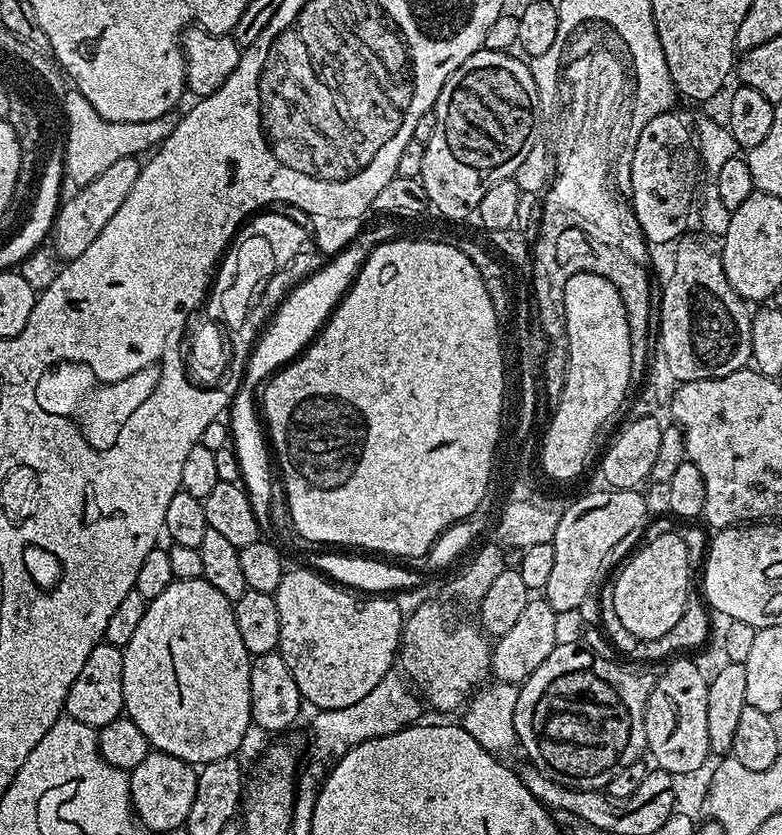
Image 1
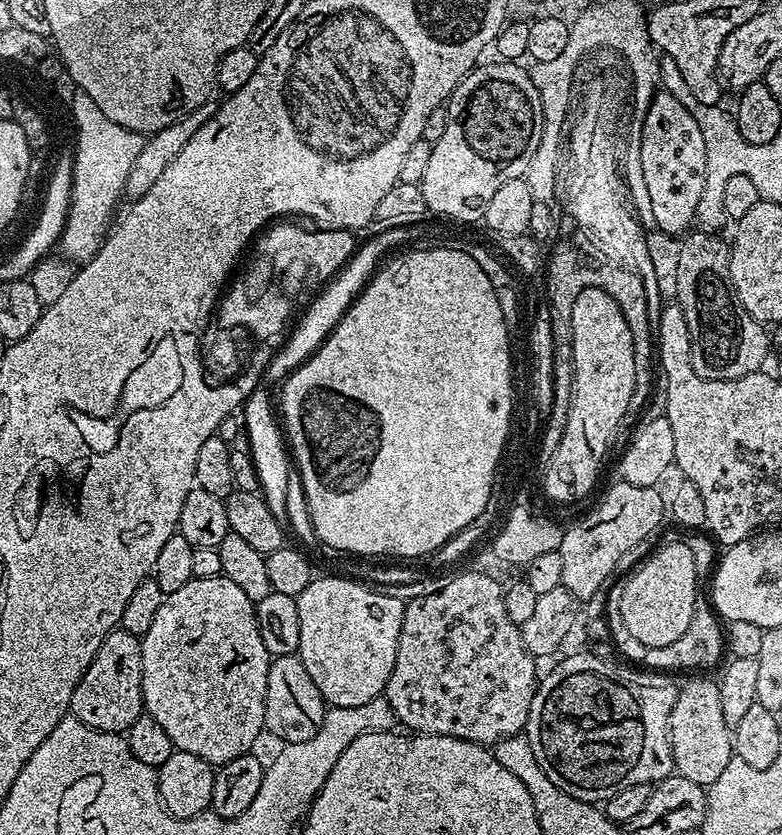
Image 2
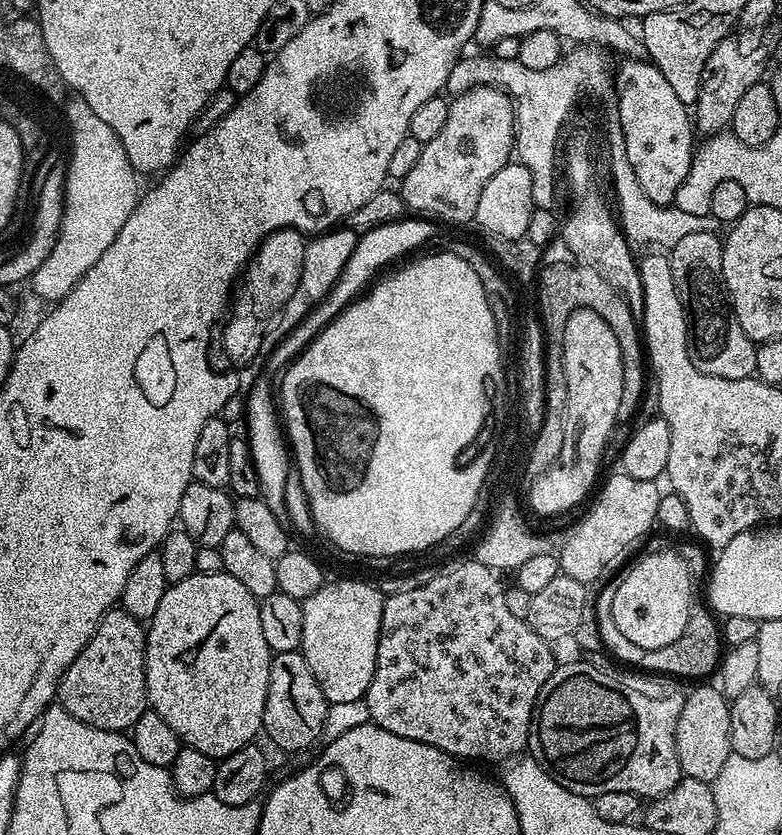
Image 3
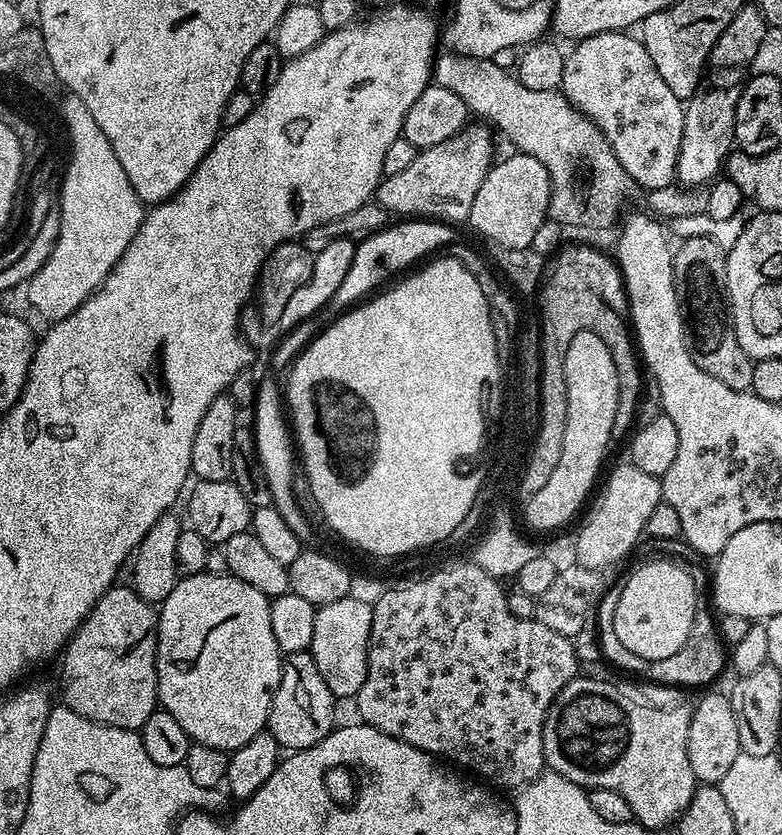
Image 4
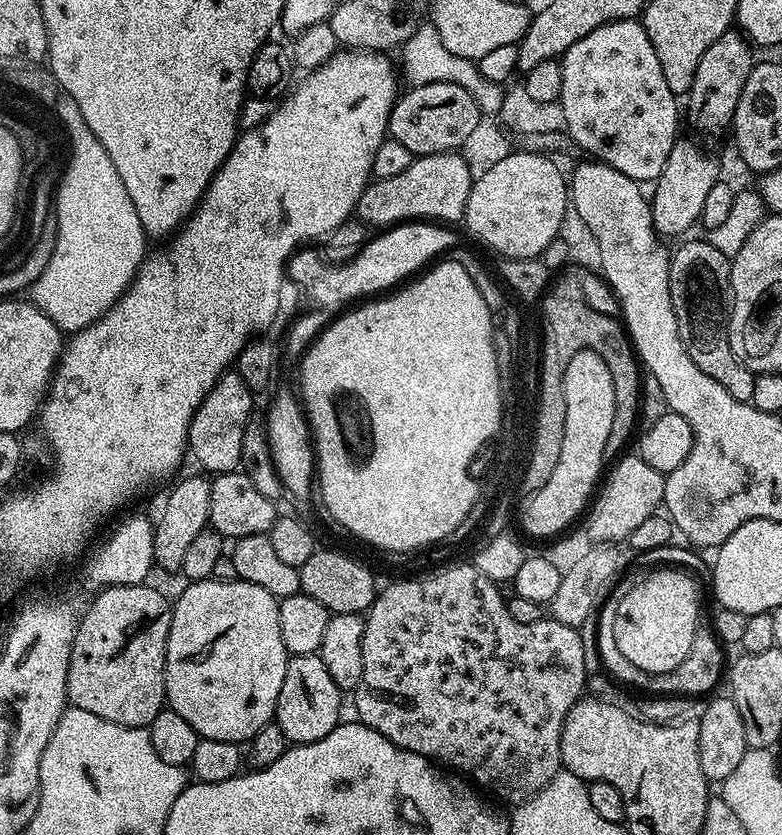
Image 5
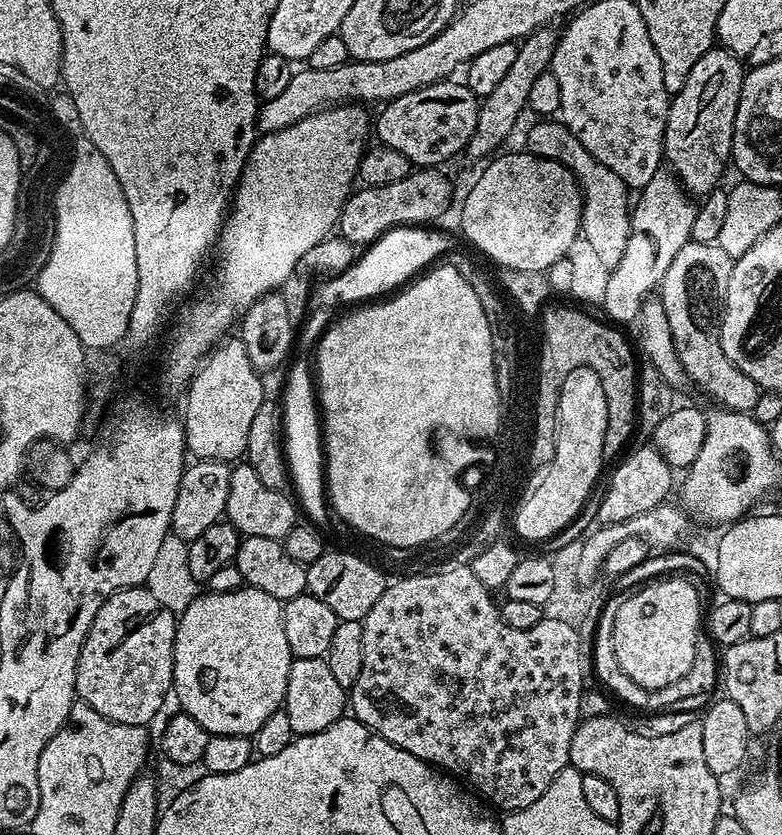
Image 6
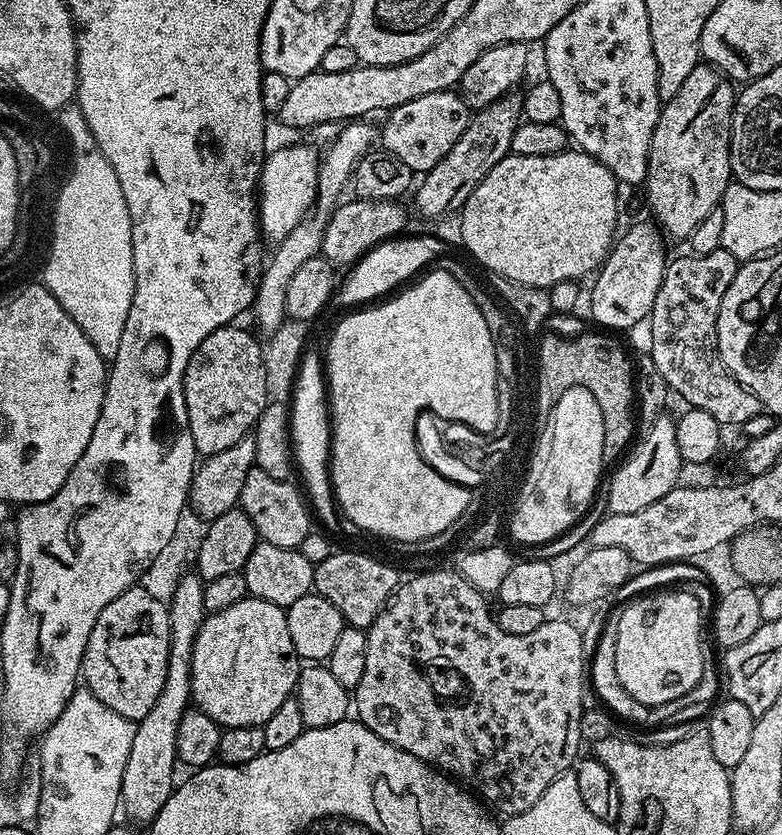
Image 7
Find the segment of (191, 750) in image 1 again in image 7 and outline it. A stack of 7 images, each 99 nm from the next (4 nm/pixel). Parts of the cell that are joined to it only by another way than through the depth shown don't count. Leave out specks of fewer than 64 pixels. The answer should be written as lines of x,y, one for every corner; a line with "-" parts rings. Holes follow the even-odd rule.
247,595
242,602
226,606
226,610
205,615
192,647
191,703
210,714
221,729
262,726
266,718
270,718
270,714
295,693
301,667
300,655
294,650
294,642
290,642
287,611
274,606
274,602
262,602
262,598

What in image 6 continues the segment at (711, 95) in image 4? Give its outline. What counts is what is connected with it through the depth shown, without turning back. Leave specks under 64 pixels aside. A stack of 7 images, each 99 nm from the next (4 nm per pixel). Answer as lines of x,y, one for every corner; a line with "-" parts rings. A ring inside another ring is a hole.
671,171
656,172
654,178
650,178
650,182
639,189
638,196
640,201
637,204
635,201
631,209
632,225
626,251
610,274
602,305
602,311
605,312
603,315
612,322
635,321
639,317
645,300
659,289
666,270
670,270
670,262
674,262
674,257
678,255
678,250
682,250
682,246
686,246
692,238
696,204

